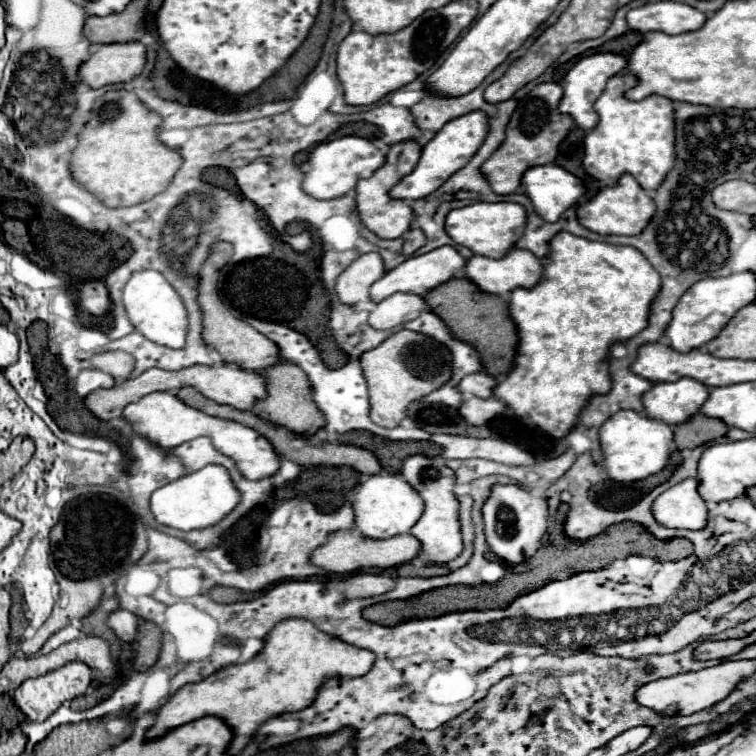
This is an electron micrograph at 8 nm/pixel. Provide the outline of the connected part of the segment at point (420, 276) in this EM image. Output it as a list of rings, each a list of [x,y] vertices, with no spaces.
[[[449,245],[433,249],[425,255],[415,255],[409,257],[405,263],[401,263],[399,267],[387,271],[379,281],[375,281],[371,285],[371,301],[373,303],[381,303],[383,299],[387,299],[389,295],[401,291],[401,293],[415,293],[415,295],[425,295],[429,289],[435,289],[437,285],[449,281],[451,277],[455,277],[461,271],[461,265],[465,265],[465,259]]]

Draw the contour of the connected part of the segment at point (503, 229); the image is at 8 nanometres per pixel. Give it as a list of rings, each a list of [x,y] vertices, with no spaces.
[[[471,203],[461,209],[451,209],[445,217],[445,231],[447,235],[471,249],[473,253],[485,253],[487,257],[497,257],[501,249],[511,249],[513,241],[521,237],[521,225],[525,225],[525,209],[517,203]]]

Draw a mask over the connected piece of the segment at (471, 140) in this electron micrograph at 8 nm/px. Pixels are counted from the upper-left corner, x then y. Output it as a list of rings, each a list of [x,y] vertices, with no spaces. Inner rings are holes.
[[[471,111],[465,113],[457,119],[451,119],[443,125],[443,129],[439,129],[435,133],[435,137],[423,147],[421,151],[421,159],[415,165],[415,169],[405,175],[391,191],[389,195],[393,199],[407,199],[407,201],[415,201],[415,199],[423,199],[427,195],[431,195],[435,189],[439,189],[453,173],[457,173],[461,167],[467,165],[467,161],[473,157],[473,153],[477,153],[477,145],[481,145],[481,141],[485,139],[485,113],[481,111]]]

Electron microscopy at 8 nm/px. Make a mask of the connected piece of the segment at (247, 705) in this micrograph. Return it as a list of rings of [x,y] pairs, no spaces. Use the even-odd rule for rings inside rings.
[[[285,619],[277,623],[265,637],[263,649],[247,663],[229,665],[199,683],[183,685],[171,699],[159,707],[155,725],[147,729],[145,741],[159,739],[169,731],[213,715],[227,723],[233,731],[229,755],[239,755],[255,731],[271,717],[285,711],[301,711],[315,699],[317,689],[329,677],[361,677],[373,667],[373,653],[357,649],[327,633],[321,633],[307,619]]]

